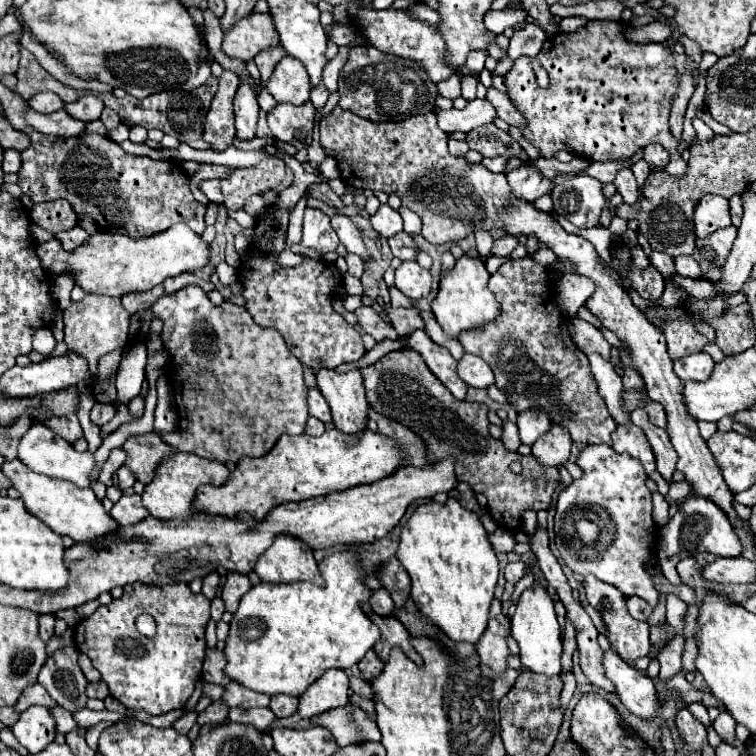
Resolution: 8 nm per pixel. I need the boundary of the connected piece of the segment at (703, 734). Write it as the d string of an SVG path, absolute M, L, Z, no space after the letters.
M681 708L677 712L675 722L677 722L677 728L679 728L681 736L685 738L685 742L689 746L701 750L707 744L707 730L703 728L703 724L687 708Z

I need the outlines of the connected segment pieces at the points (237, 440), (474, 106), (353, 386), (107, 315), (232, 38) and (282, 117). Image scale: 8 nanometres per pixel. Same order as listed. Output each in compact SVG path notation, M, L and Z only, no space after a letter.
M187 286L171 296L163 294L153 306L153 316L155 318L161 318L163 320L163 332L161 332L161 340L163 340L163 346L167 348L169 352L169 362L173 366L167 368L167 374L173 382L173 390L175 390L175 406L177 406L177 412L179 412L179 428L175 432L160 433L162 440L175 450L181 452L191 452L191 454L197 454L201 458L209 458L209 460L219 460L219 462L239 462L239 458L243 456L249 456L249 458L259 458L263 454L267 454L275 442L279 440L281 434L303 434L305 432L305 422L309 418L309 412L307 412L307 386L303 382L303 364L287 350L283 338L279 332L275 330L267 330L267 328L261 328L261 326L255 326L253 324L253 318L249 316L249 312L243 308L243 306L215 306L211 304L211 300L207 298L207 294L197 288L197 286Z
M485 98L485 100L471 100L467 102L467 106L463 110L439 110L437 112L437 120L439 120L439 128L447 134L453 134L457 130L461 132L471 132L473 128L479 128L483 124L489 124L493 122L497 116L497 110L495 106Z
M319 368L317 386L331 408L333 426L337 430L345 434L359 434L367 428L369 402L365 398L363 378L357 368L349 370L347 374Z
M85 294L81 302L73 302L63 312L65 322L65 344L69 350L83 354L89 360L91 378L97 374L97 362L103 354L119 350L129 344L129 312L121 306L121 300L111 296Z
M249 14L239 20L223 40L223 52L231 58L241 58L245 62L253 60L259 52L281 46L279 34L273 26L271 14Z
M305 102L303 106L277 104L277 108L267 114L267 122L273 136L283 140L285 144L295 146L297 150L303 150L311 144L313 120L315 106L311 102Z

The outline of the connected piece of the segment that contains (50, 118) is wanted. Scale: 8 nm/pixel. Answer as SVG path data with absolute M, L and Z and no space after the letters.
M29 108L25 114L25 120L39 132L59 136L59 138L71 138L85 132L85 122L71 118L63 108L53 114L39 114Z

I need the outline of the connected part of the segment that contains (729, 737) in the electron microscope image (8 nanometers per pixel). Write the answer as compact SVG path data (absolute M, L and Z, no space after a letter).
M721 712L719 718L713 720L713 728L723 738L723 742L733 744L733 740L735 740L735 720L729 712Z

